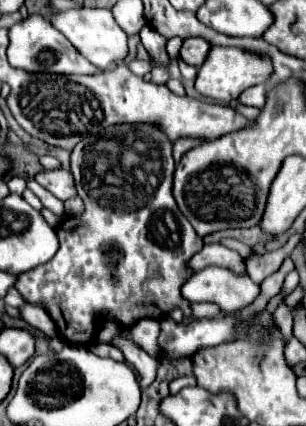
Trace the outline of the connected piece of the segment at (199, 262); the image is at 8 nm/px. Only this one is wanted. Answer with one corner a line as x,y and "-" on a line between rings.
204,244
204,248
198,254
194,254
189,261
189,266
195,273
210,264
228,266
236,272
244,272
244,264
242,264
242,258
238,256
238,252
234,252
222,244

